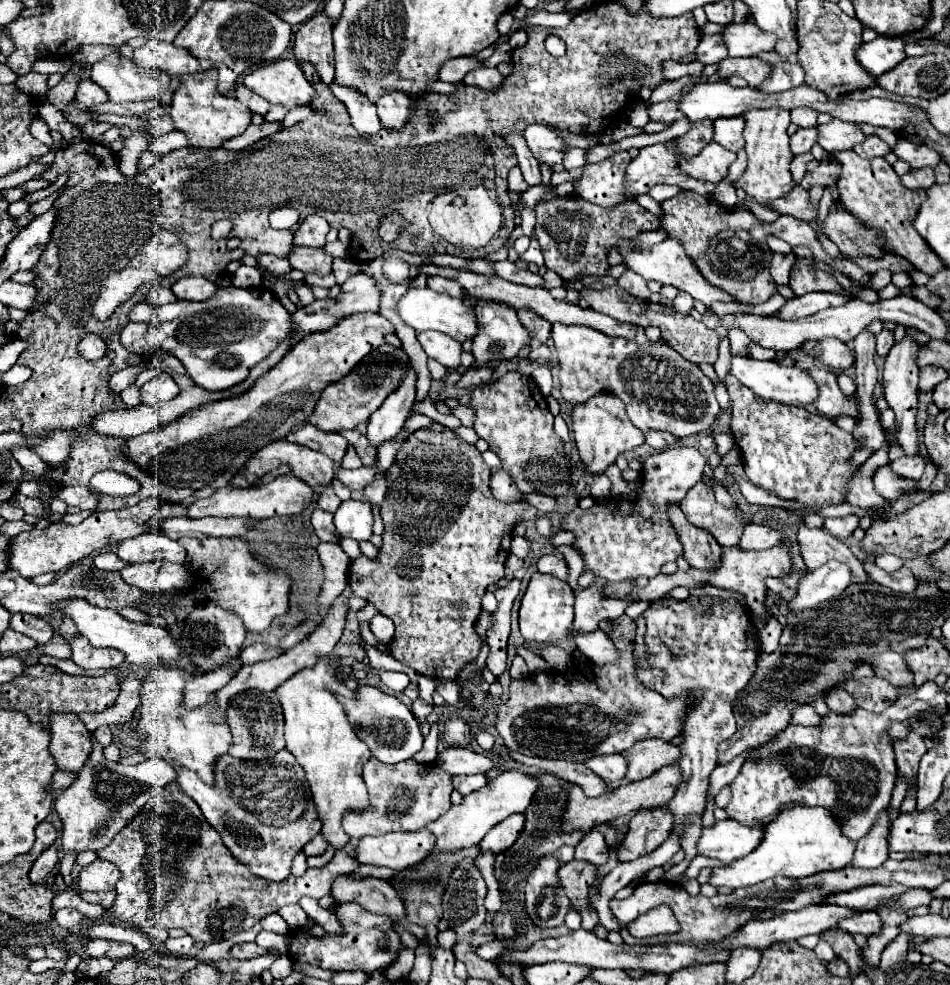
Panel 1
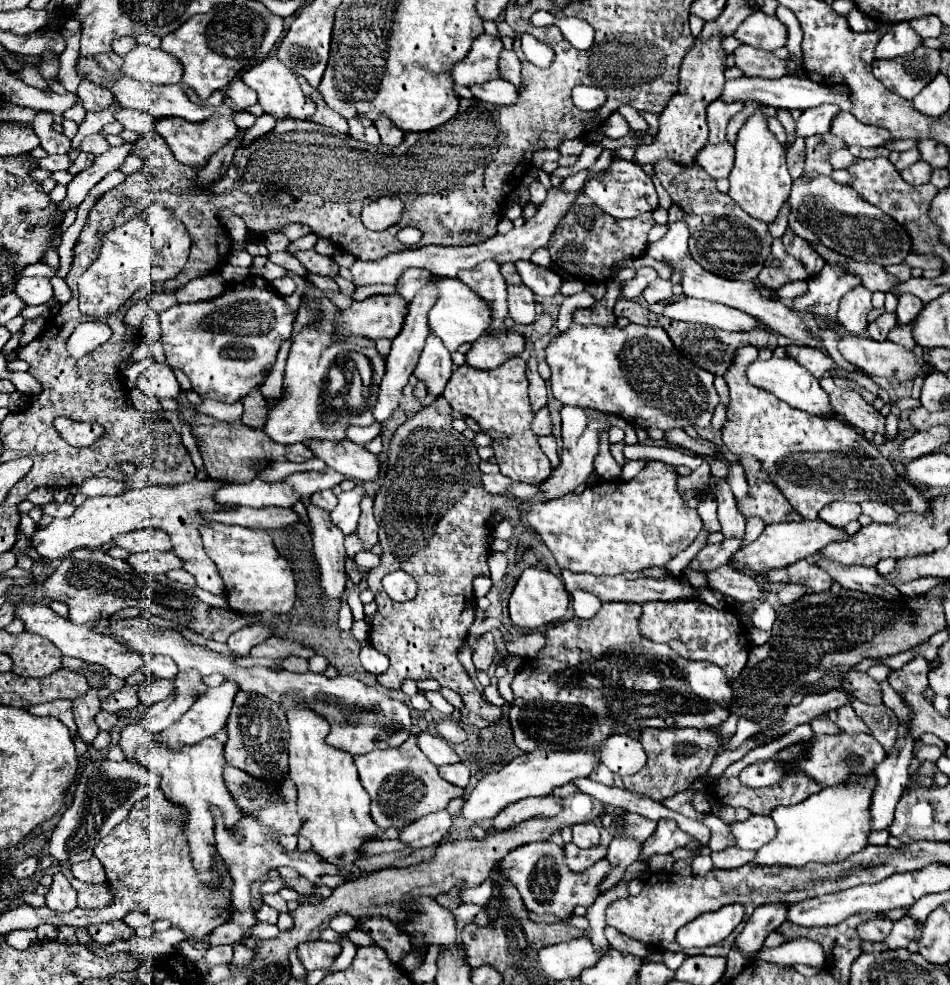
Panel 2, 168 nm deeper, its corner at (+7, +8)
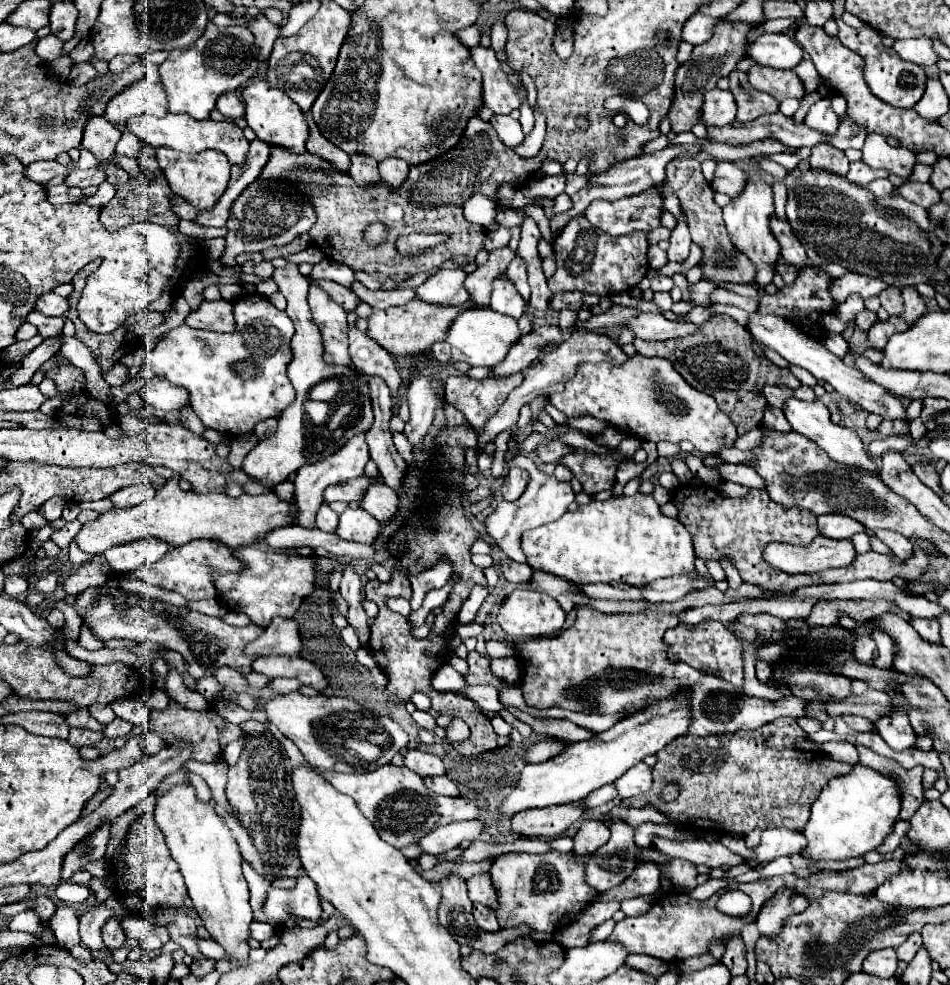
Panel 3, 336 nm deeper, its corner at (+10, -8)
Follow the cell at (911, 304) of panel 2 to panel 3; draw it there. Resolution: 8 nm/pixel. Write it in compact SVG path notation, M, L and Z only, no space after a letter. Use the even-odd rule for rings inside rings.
M911 286L903 288L901 292L903 292L903 312L901 312L899 318L905 320L907 324L913 324L913 322L917 322L923 316L925 302L921 300L919 292L915 288L911 288Z

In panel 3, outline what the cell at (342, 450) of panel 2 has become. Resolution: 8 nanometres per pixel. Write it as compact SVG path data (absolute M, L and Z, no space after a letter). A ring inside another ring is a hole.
M375 478L373 484L365 490L365 496L361 498L359 506L367 510L371 516L375 516L379 522L387 522L397 508L397 494L393 488L385 484L385 480Z

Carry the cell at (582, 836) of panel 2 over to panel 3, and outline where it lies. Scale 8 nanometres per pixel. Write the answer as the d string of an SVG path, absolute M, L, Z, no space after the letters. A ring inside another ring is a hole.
M585 820L581 824L581 828L579 828L579 832L573 838L573 842L575 842L573 852L575 854L591 854L591 852L595 852L599 846L603 846L609 840L607 830L609 828L599 820Z

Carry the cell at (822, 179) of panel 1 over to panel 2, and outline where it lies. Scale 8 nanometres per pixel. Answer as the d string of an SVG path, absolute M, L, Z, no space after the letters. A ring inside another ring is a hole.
M840 150L840 152L832 152L830 156L830 164L834 170L844 170L854 166L854 156L848 150Z

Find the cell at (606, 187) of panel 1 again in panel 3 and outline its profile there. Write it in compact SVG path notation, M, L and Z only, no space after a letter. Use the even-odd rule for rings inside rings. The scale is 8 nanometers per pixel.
M649 188L637 196L625 196L615 202L595 200L585 210L587 220L611 236L631 234L635 230L649 232L661 222L663 196L659 188Z

